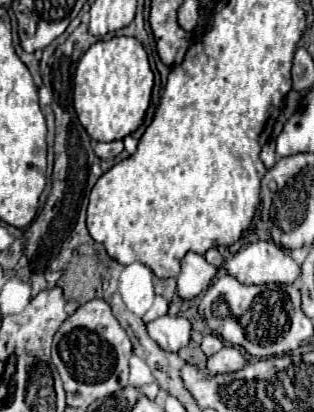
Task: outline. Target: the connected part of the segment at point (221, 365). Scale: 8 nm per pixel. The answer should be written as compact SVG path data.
M228 346L206 358L204 372L208 376L216 376L216 374L226 374L226 372L238 372L244 366L246 366L246 358L242 356L242 352L238 348Z

